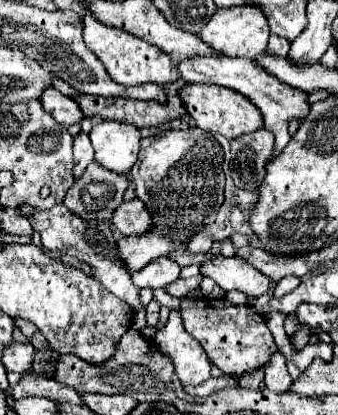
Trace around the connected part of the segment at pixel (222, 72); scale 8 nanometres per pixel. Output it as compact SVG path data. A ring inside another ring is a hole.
M192 58L192 60L182 60L178 64L178 72L182 74L182 78L186 82L198 82L198 84L216 84L216 86L224 86L230 90L236 90L240 94L244 94L252 104L258 106L258 110L264 116L264 126L268 130L274 132L276 136L276 144L274 144L274 152L270 156L270 160L274 156L278 156L282 152L282 148L286 146L286 126L288 126L288 118L296 116L296 118L304 118L308 114L308 94L302 90L294 90L292 86L282 84L278 78L274 78L268 70L264 70L262 66L258 66L258 62L254 62L252 58Z

